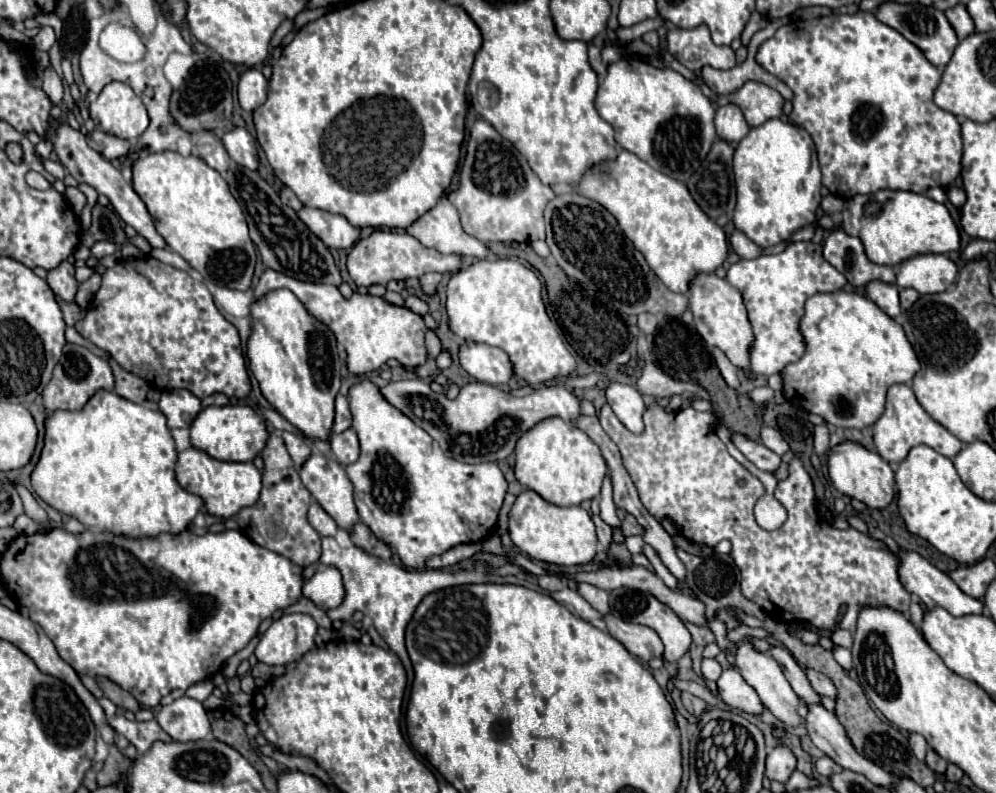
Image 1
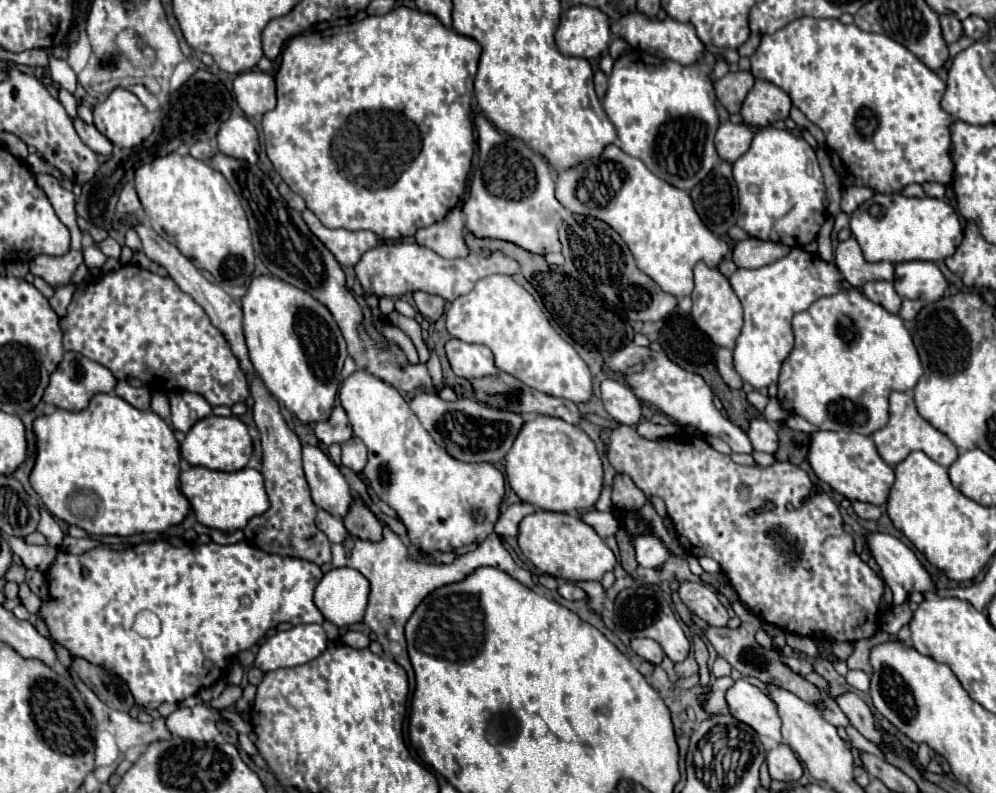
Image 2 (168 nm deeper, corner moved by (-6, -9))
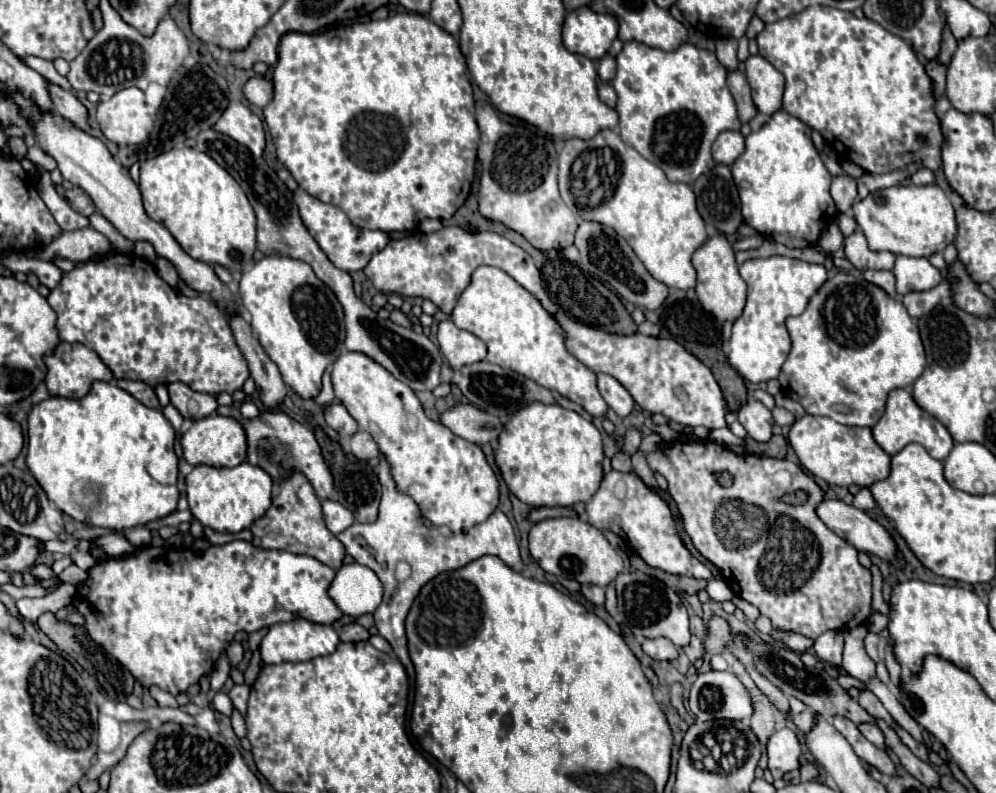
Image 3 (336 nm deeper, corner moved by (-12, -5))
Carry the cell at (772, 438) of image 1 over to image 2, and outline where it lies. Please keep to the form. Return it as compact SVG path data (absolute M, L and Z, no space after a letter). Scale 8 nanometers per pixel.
M763 417L751 419L747 435L749 435L749 439L757 451L765 451L765 453L777 451L777 433L771 427L771 423L765 421Z

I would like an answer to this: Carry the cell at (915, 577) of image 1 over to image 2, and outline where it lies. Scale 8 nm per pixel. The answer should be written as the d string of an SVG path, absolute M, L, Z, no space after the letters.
M869 531L869 533L863 535L863 539L865 539L867 547L869 547L871 557L877 561L885 583L887 583L887 585L891 587L891 591L893 591L893 603L895 603L895 605L903 603L905 597L907 597L911 591L919 591L919 593L935 591L929 573L919 565L915 553L913 553L905 543L901 543L897 537L889 535L889 533L877 533L877 531L873 533L873 531Z

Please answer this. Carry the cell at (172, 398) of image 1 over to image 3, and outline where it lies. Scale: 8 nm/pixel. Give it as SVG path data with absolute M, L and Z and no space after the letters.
M169 383L169 397L175 409L185 417L185 419L203 419L211 413L217 411L217 399L209 393L197 393L191 387L185 387L185 383Z

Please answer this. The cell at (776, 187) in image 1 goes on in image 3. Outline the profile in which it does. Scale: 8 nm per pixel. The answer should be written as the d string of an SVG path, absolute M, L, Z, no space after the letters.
M777 111L759 131L745 139L745 151L731 165L731 171L739 189L745 223L771 241L791 249L813 247L821 231L837 215L837 207L829 195L833 177L813 147L811 127L785 111Z

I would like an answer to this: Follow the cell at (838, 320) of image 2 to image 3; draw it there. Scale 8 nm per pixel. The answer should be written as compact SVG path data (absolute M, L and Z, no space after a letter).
M861 273L833 275L809 301L805 313L787 319L793 347L781 367L779 383L785 395L799 401L809 415L825 415L841 425L873 427L885 413L885 399L891 389L909 387L925 369L925 351L917 325L901 301L867 283Z

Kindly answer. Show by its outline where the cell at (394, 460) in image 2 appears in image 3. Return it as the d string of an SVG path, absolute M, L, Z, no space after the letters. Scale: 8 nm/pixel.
M345 353L345 355L341 355L337 361L335 361L335 365L333 365L333 371L331 371L331 379L333 379L333 389L335 389L335 397L347 407L347 411L351 413L351 417L359 423L359 427L363 429L363 431L367 431L373 439L375 439L375 443L379 445L379 451L381 451L381 455L385 457L385 461L389 463L389 469L391 469L391 477L393 477L393 481L395 481L395 485L397 485L397 489L401 491L401 493L405 493L405 495L409 495L409 497L413 497L413 501L419 505L419 509L421 509L421 513L435 525L435 527L447 527L449 531L469 531L471 527L475 527L477 523L483 523L485 519L489 519L489 515L493 515L493 511L497 509L497 505L499 505L499 479L497 479L497 475L495 475L495 471L493 471L493 467L489 465L489 461L487 461L487 457L485 457L485 453L481 451L481 447L479 445L473 445L473 443L469 443L469 441L465 441L465 439L461 439L461 437L457 437L457 435L453 435L445 425L441 425L441 423L437 423L437 421L431 421L425 413L423 413L423 407L421 407L421 403L419 403L419 399L417 399L417 395L413 393L413 389L411 387L407 387L405 383L401 383L399 379L395 379L389 371L385 371L379 363L375 363L373 359L369 359L367 355L363 355L363 353Z

